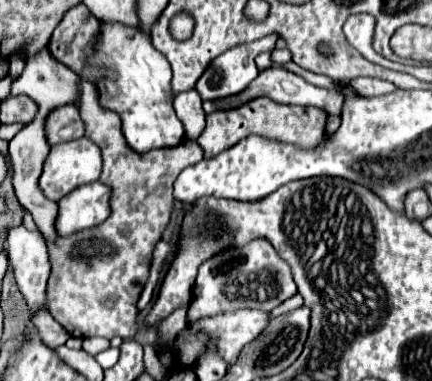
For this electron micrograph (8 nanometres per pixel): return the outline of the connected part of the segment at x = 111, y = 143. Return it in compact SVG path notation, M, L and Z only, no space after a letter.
M82 81L80 89L82 89L80 117L86 125L84 135L100 147L102 159L104 159L100 181L112 187L110 217L92 229L84 229L68 237L56 237L52 243L46 243L50 263L52 263L52 273L48 279L48 307L50 307L50 315L70 335L74 333L76 337L104 337L104 339L112 339L118 335L122 339L132 339L134 333L138 331L136 301L146 283L152 249L160 241L162 231L170 219L170 211L174 203L172 185L182 169L202 161L202 147L196 141L184 141L174 149L154 149L148 153L136 153L128 147L122 135L120 117L114 111L106 111L100 107L98 91L94 91L94 83Z

